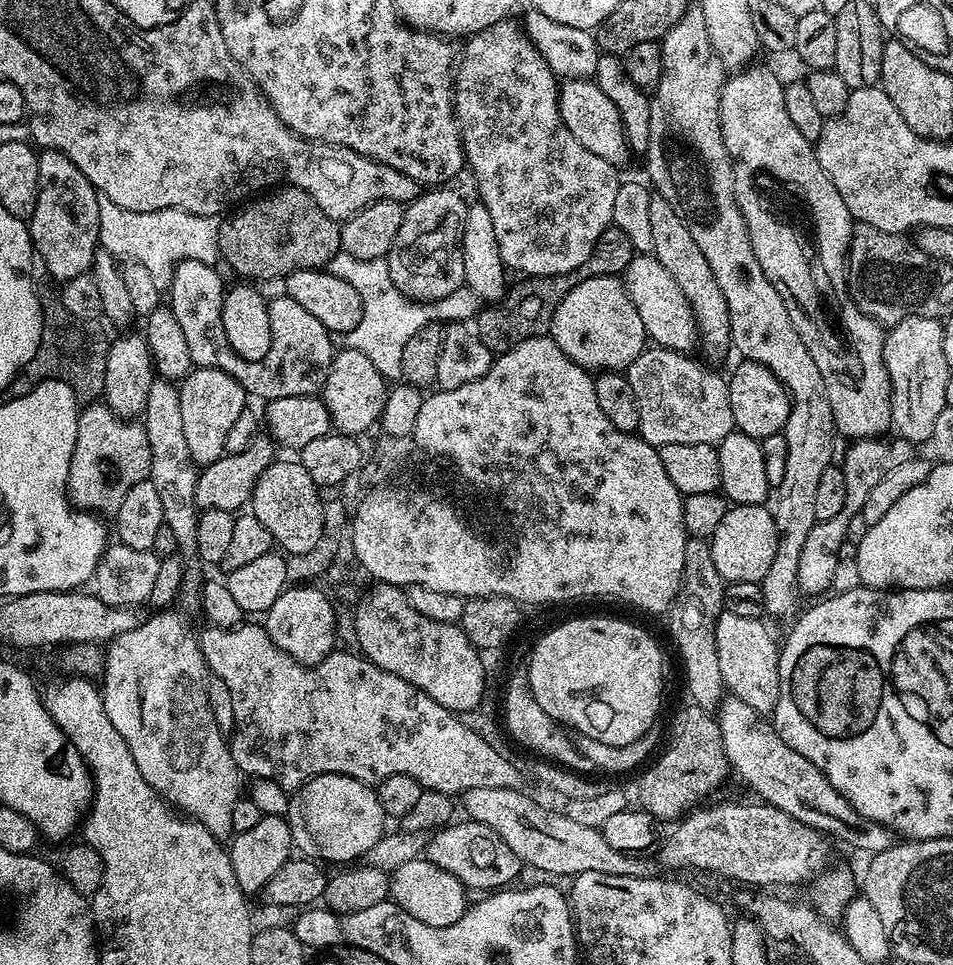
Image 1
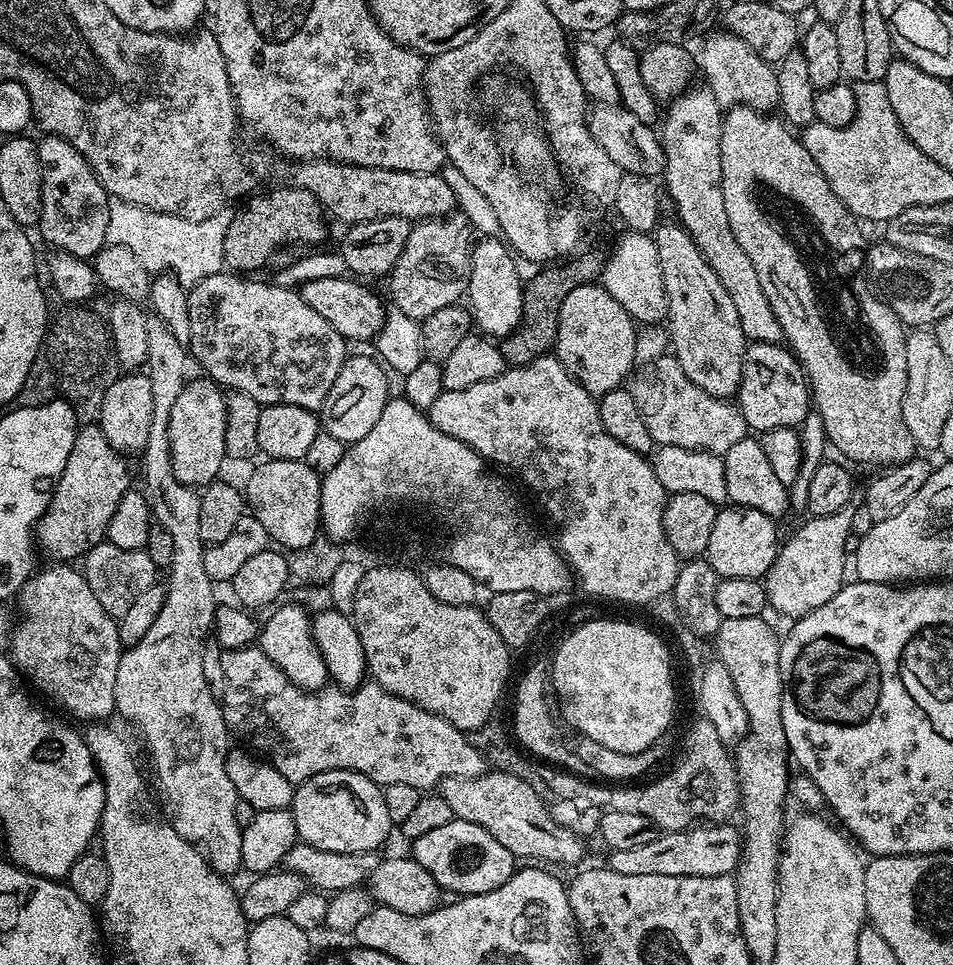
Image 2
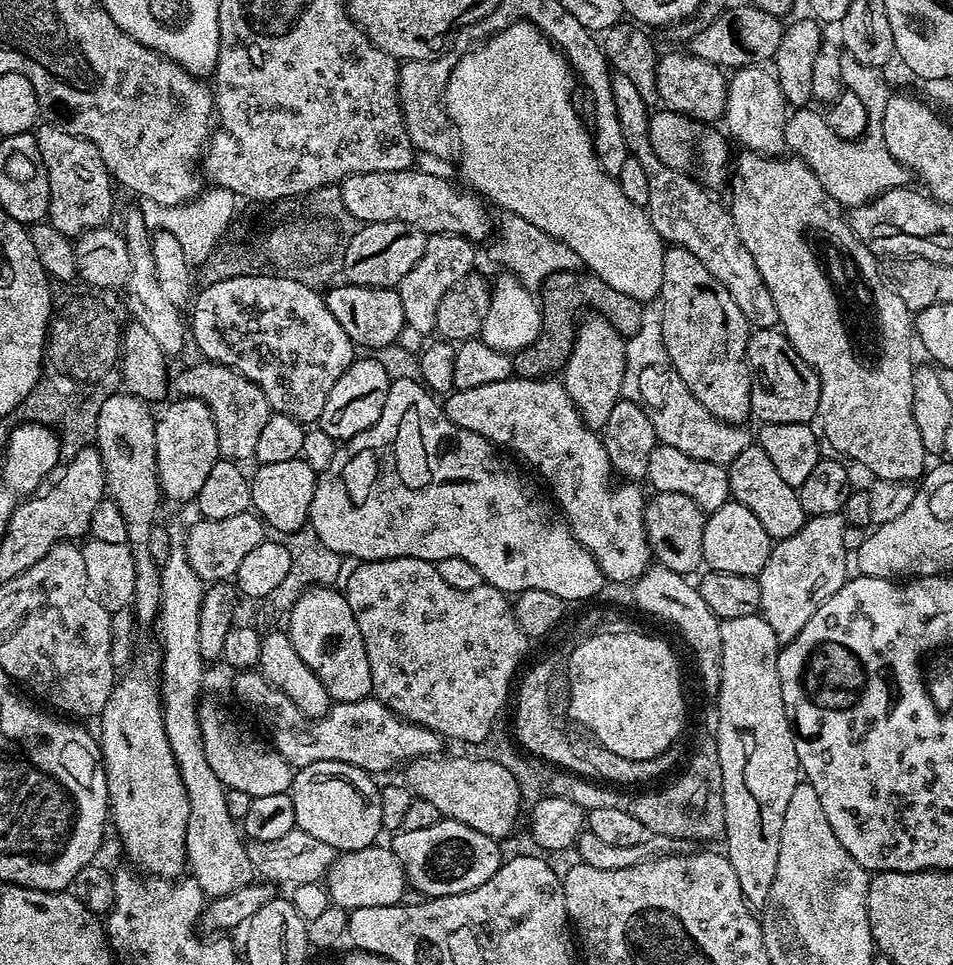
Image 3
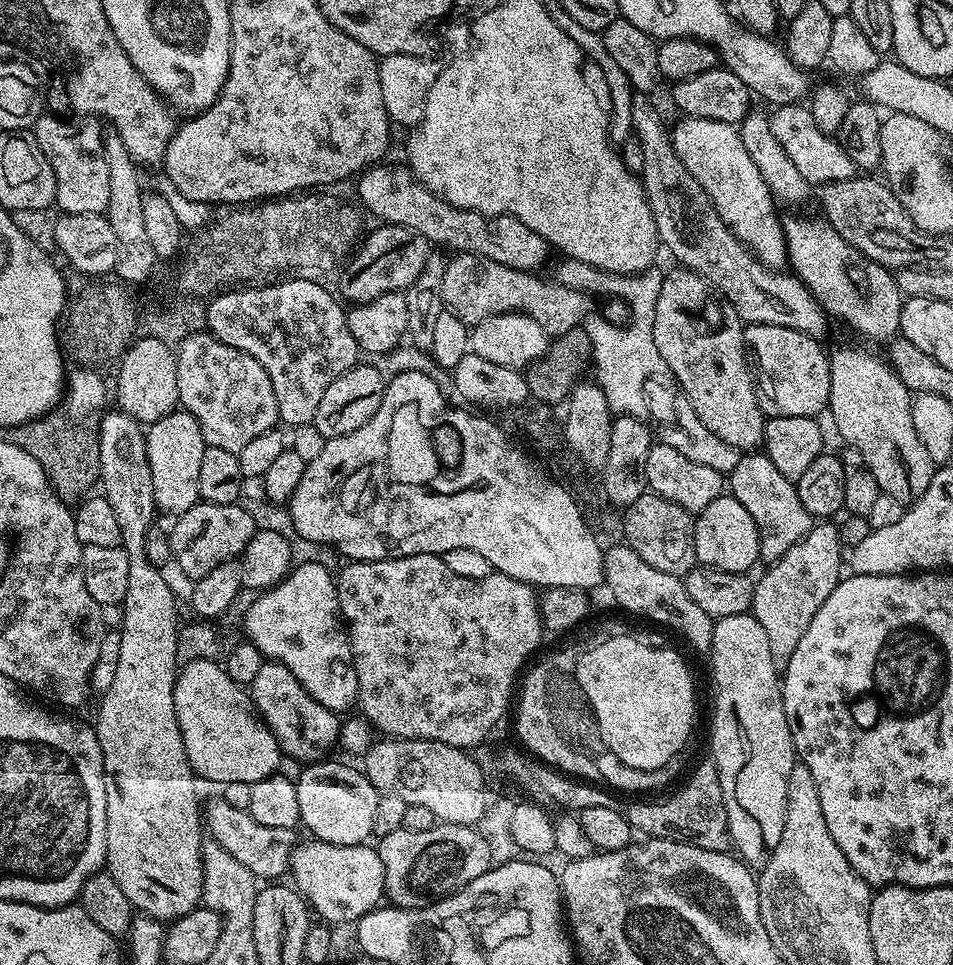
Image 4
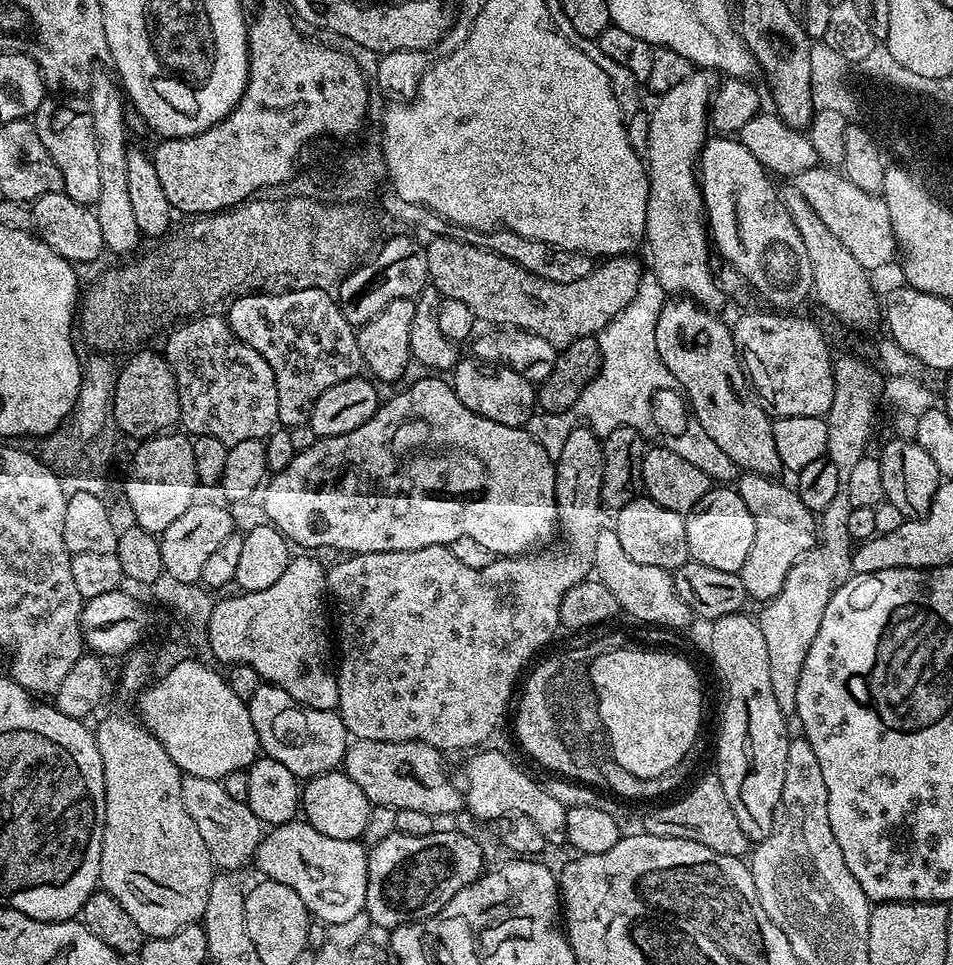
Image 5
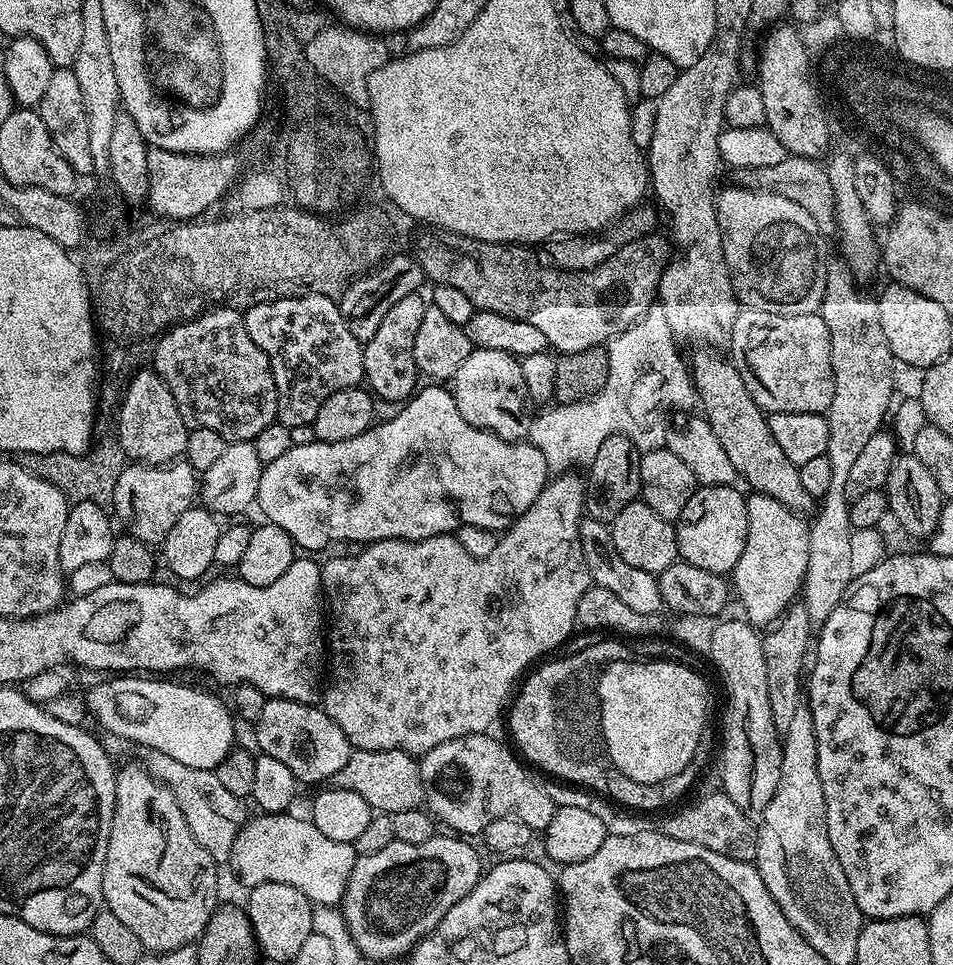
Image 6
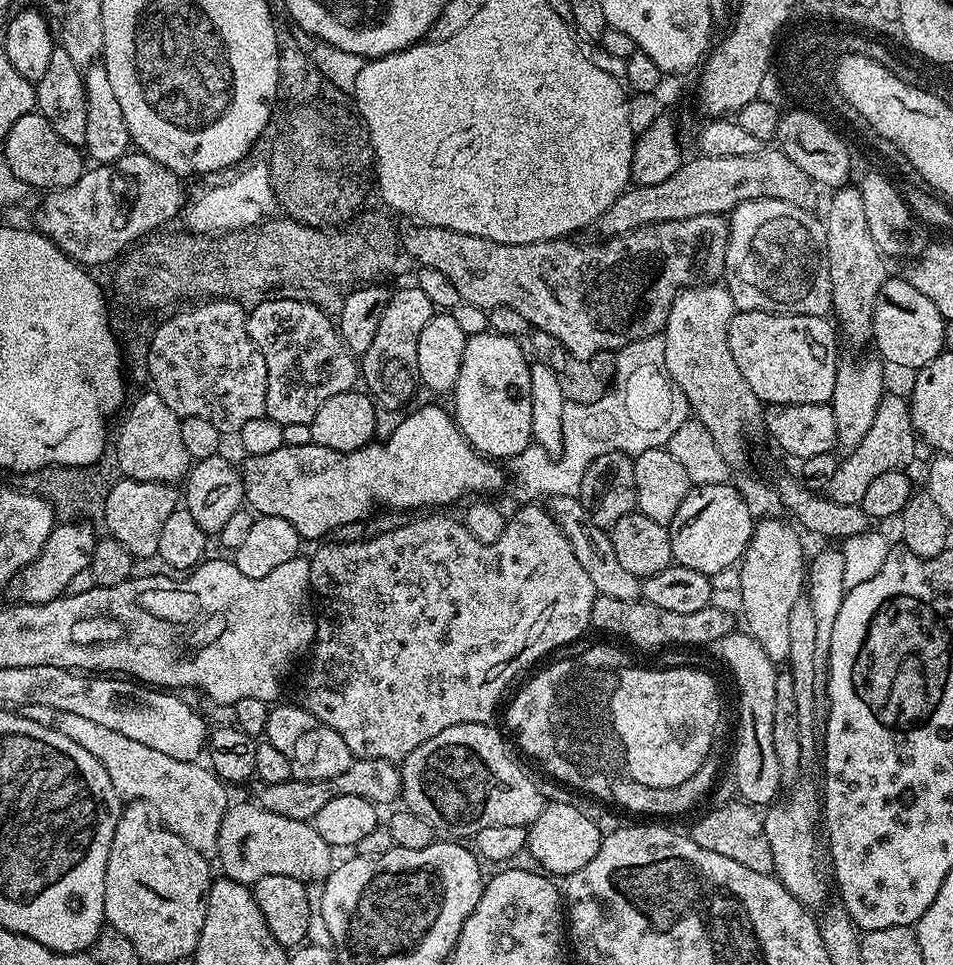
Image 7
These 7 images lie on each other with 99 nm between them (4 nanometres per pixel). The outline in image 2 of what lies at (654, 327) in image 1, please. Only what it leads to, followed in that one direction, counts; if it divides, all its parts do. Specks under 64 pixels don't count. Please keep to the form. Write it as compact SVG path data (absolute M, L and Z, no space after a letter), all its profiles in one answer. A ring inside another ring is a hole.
M625 231L625 236L616 244L612 257L608 256L603 265L602 285L632 315L632 319L644 326L656 326L667 317L668 295L664 289L664 271L660 261L660 251L655 239L647 232Z

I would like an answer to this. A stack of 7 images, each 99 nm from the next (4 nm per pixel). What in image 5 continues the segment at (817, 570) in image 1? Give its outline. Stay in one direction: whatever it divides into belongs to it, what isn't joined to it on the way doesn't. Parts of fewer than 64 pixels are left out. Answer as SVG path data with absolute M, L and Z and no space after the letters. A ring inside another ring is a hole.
M808 554L792 567L781 592L761 607L764 609L761 610L760 616L758 615L758 623L762 630L762 638L766 638L766 654L770 658L770 686L774 689L774 699L778 701L785 718L796 716L798 684L802 678L802 670L808 662L814 640L818 638L818 626L822 626L822 618L826 615L826 606L833 591L832 568L827 560L819 555L816 557L816 554Z

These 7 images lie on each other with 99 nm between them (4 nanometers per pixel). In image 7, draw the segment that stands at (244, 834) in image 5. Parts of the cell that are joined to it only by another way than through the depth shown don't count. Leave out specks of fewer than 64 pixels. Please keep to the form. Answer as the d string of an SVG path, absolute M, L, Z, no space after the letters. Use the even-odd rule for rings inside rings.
M59 713L58 727L66 738L78 742L82 750L90 750L90 754L102 762L121 801L147 804L159 823L178 834L182 842L194 846L194 850L203 856L211 857L216 852L218 830L222 818L228 813L230 799L229 789L211 767L191 760L170 758L170 754L162 754L162 750L142 746L142 742L134 742L134 738L126 738L126 734L118 734L118 730L106 730L106 726L97 726L92 719L78 714Z

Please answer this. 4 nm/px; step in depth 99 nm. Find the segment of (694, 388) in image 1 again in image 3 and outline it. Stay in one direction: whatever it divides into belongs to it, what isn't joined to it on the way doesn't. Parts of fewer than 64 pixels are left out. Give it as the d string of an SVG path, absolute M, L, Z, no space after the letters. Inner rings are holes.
M660 364L646 366L640 375L639 399L650 418L650 426L654 426L657 441L674 446L674 450L682 450L682 454L690 454L690 458L727 466L754 442L753 433L751 436L747 427L728 424L710 414L710 410L706 410L706 406L702 406L702 402L690 394L682 378L671 367Z

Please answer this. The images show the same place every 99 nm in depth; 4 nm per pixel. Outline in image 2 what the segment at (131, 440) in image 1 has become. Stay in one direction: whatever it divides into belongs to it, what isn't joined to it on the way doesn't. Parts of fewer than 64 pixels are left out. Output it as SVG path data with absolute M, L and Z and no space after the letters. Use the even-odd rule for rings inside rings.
M95 423L79 429L76 434L76 445L72 447L70 458L62 470L56 487L52 489L52 500L48 509L36 525L34 533L41 553L49 552L56 562L72 562L75 556L83 557L95 544L105 543L110 522L118 515L116 508L120 499L128 492L128 464L125 457L106 438L104 431Z

